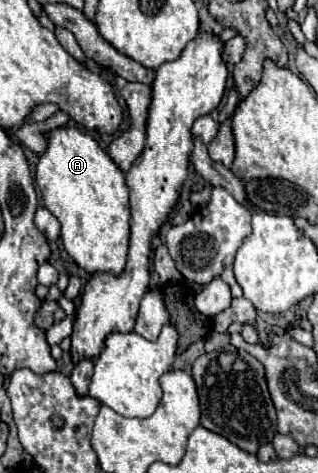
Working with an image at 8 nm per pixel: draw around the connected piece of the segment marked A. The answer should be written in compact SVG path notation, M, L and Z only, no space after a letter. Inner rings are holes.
M59 127L47 133L47 149L39 155L35 181L41 189L45 209L61 223L63 247L75 263L89 271L111 271L119 275L125 267L129 247L129 191L125 173L79 127Z

